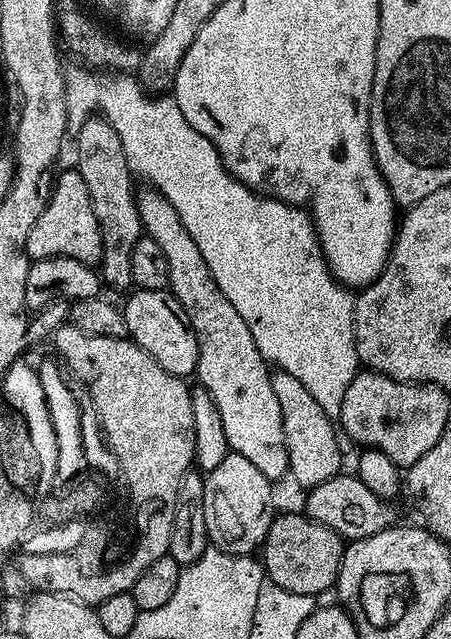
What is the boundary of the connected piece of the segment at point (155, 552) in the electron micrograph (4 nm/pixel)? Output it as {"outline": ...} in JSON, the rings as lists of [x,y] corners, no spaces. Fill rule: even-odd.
{"outline":[[[148,534],[143,538],[142,545],[139,546],[134,560],[130,560],[130,564],[126,564],[126,568],[121,568],[120,571],[114,572],[111,576],[101,576],[100,578],[82,576],[74,569],[73,559],[66,557],[65,560],[62,556],[34,556],[31,560],[21,561],[20,567],[24,577],[30,580],[31,589],[68,594],[82,604],[97,606],[108,598],[113,598],[116,594],[130,592],[136,578],[140,578],[140,574],[144,574],[144,570],[148,570],[148,566],[152,566],[152,562],[156,562],[156,558],[167,555],[169,550],[169,535],[154,536],[154,534]]]}

